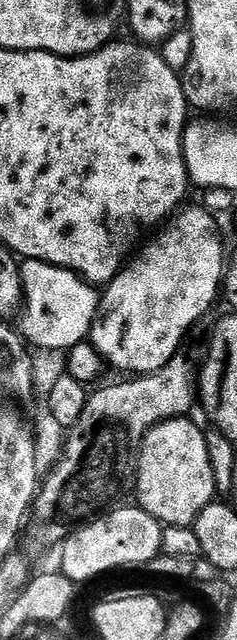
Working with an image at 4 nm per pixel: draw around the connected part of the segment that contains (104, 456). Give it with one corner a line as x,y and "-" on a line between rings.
184,354
173,356
167,366
159,368
156,372
125,380
128,380
125,384
112,384
109,388
93,391
86,402
86,410
82,410
82,418
78,418
76,425
67,433
68,441
64,444
64,453
61,454
56,469
49,476
47,473
43,477
30,509
30,523
26,528
26,536
29,536
34,543
44,544
47,540
54,539
56,535
59,537
67,533
73,526
83,525
107,513
119,501
116,499
127,488
129,491
133,487
138,453
147,432
163,420
187,417
192,403
197,403
198,400
198,372
195,367
192,369
191,362
184,357

